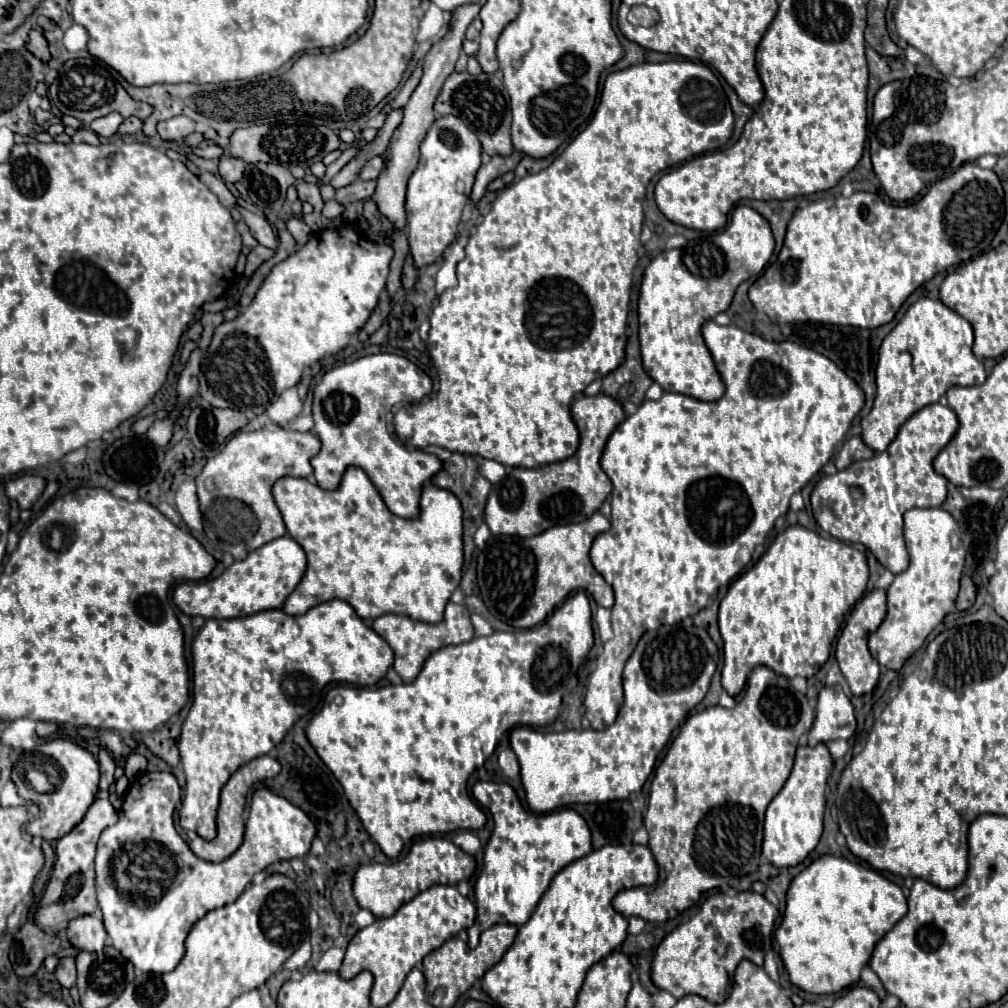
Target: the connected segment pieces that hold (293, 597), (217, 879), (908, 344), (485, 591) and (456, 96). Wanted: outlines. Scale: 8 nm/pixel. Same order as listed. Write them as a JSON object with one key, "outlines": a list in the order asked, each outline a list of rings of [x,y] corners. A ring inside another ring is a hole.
{"outlines":[[[[351,467],[345,471],[343,481],[335,491],[319,489],[307,479],[281,477],[273,485],[273,497],[287,531],[307,553],[307,571],[285,601],[283,611],[289,615],[303,615],[311,607],[337,597],[347,601],[361,619],[377,619],[385,613],[409,615],[411,619],[425,623],[439,623],[443,619],[445,605],[459,587],[463,571],[461,503],[451,491],[425,483],[421,493],[421,515],[417,519],[401,519],[389,513],[369,477],[359,467]]],[[[171,771],[143,773],[137,781],[133,781],[129,793],[123,799],[123,807],[119,811],[119,821],[101,833],[101,839],[97,845],[97,857],[95,857],[97,879],[95,879],[95,883],[97,883],[97,899],[99,899],[99,907],[103,911],[103,923],[105,923],[107,935],[111,937],[111,945],[117,951],[121,951],[121,955],[127,961],[131,961],[135,967],[139,967],[141,971],[147,971],[147,973],[173,971],[185,955],[185,939],[187,939],[191,927],[203,915],[207,915],[211,909],[219,909],[227,903],[233,903],[245,891],[245,887],[251,883],[253,875],[263,871],[271,863],[283,861],[283,859],[305,857],[311,849],[315,835],[317,835],[313,821],[299,807],[295,807],[291,801],[287,801],[285,797],[281,797],[269,789],[259,789],[253,793],[253,799],[251,799],[243,845],[229,859],[225,859],[221,863],[209,863],[209,861],[203,861],[197,855],[193,855],[189,845],[175,831],[173,813],[175,813],[179,799],[181,799],[181,787]],[[147,841],[155,843],[159,847],[159,857],[155,857],[155,865],[157,865],[155,869],[159,871],[155,875],[155,897],[137,895],[137,893],[123,895],[121,889],[117,887],[113,861],[119,857],[119,853],[125,849],[125,845],[129,845],[129,843],[137,845],[137,843],[147,843]]],[[[921,297],[919,301],[915,301],[905,317],[895,325],[895,329],[883,339],[881,347],[879,347],[879,363],[877,363],[877,395],[875,395],[875,403],[873,409],[867,417],[861,419],[861,427],[863,427],[863,441],[867,443],[867,447],[871,447],[873,451],[885,451],[891,443],[891,439],[895,439],[899,427],[919,409],[937,403],[947,389],[961,385],[979,385],[987,379],[985,375],[985,367],[983,363],[973,355],[971,351],[973,345],[973,327],[969,325],[969,321],[965,321],[959,313],[955,313],[953,309],[945,307],[941,301],[929,299],[929,297]]],[[[597,511],[583,523],[555,525],[529,539],[493,535],[477,557],[479,589],[489,613],[515,629],[529,629],[543,623],[571,591],[579,589],[593,595],[597,605],[613,607],[613,589],[589,559],[593,539],[609,527],[609,521]]],[[[469,71],[463,73],[451,73],[449,79],[445,81],[437,101],[435,101],[435,115],[455,115],[467,127],[475,131],[475,135],[481,141],[481,147],[487,155],[503,155],[509,157],[513,155],[513,145],[511,145],[511,109],[505,101],[505,87],[503,83],[489,73],[481,75],[471,75]]]]}

